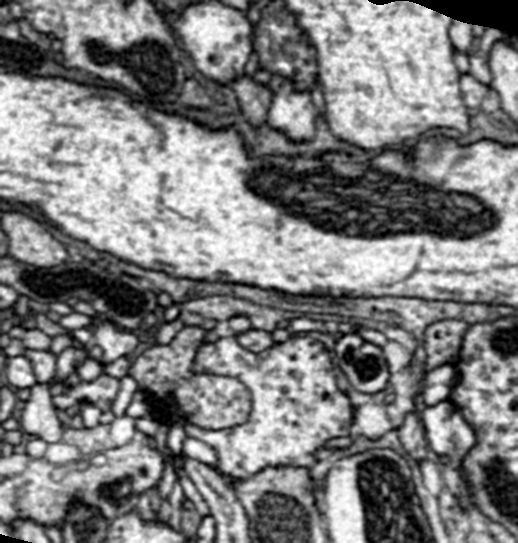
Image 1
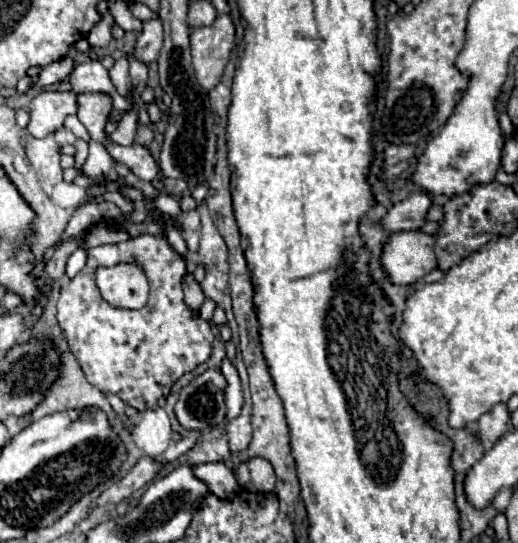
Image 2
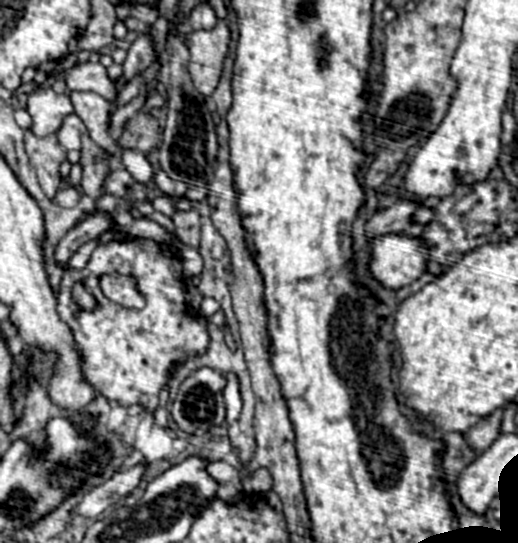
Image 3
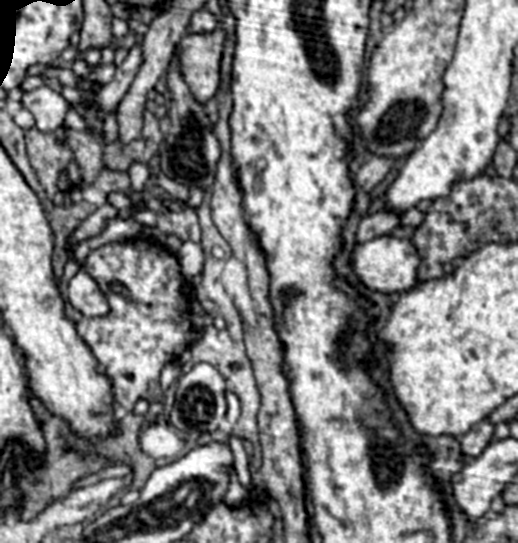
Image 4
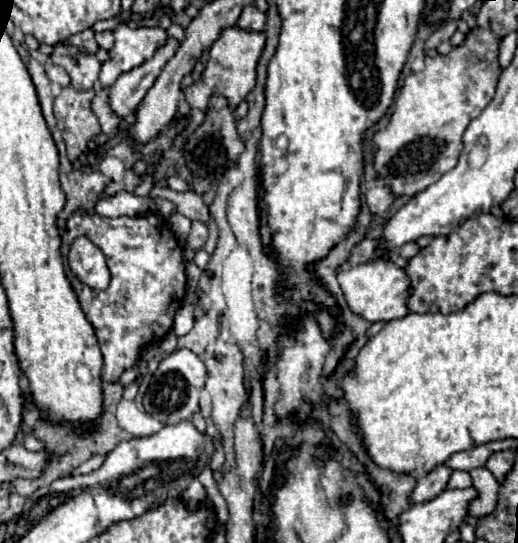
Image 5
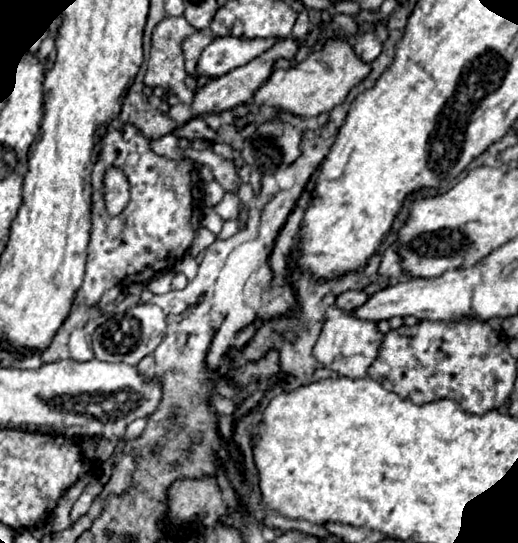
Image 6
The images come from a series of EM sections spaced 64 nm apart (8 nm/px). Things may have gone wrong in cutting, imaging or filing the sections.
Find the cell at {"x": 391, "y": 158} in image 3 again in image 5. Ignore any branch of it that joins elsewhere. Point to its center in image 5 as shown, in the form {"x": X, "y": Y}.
{"x": 378, "y": 199}

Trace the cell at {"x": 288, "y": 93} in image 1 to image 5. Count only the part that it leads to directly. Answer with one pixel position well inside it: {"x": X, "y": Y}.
{"x": 377, "y": 291}

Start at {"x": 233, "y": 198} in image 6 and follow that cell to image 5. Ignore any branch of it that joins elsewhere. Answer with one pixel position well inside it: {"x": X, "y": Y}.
{"x": 197, "y": 239}

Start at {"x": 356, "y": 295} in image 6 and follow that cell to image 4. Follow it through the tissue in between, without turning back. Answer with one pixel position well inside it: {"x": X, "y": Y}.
{"x": 382, "y": 224}

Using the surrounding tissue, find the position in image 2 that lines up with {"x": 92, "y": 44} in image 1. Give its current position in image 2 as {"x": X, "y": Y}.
{"x": 421, "y": 41}

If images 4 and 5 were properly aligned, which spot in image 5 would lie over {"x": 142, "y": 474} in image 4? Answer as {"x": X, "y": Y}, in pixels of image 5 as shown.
{"x": 105, "y": 447}

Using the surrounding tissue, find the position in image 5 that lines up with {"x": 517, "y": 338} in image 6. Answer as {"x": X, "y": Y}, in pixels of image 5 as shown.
{"x": 517, "y": 209}

